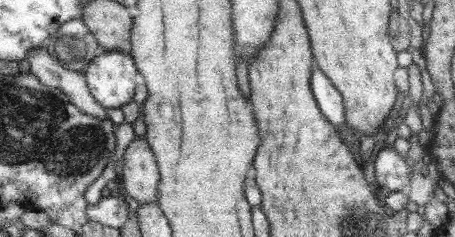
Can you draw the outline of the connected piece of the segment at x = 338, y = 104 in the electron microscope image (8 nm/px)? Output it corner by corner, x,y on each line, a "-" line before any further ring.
316,66
313,67
311,84
313,87
314,98
317,99
319,109
327,113
327,119
336,127
346,124
346,105
337,87

